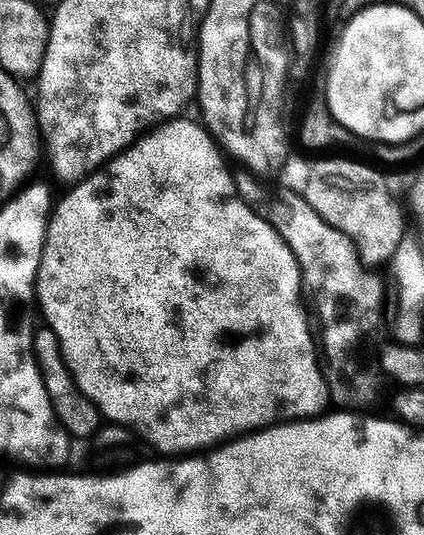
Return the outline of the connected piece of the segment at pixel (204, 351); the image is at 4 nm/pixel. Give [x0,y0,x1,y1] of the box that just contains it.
[35,116,330,456]

